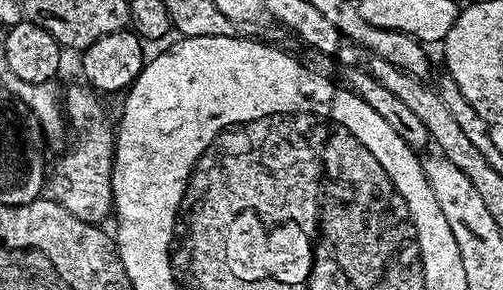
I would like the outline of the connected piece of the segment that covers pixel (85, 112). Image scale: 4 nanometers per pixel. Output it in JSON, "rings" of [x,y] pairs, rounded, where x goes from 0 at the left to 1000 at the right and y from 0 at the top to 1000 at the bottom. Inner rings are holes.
{"rings":[[[159,293],[161,300],[145,300],[137,317],[129,314],[125,328],[125,397],[133,414],[133,452],[139,452],[145,462],[145,483],[137,493],[137,510],[129,521],[129,538],[123,541],[121,552],[115,555],[113,566],[103,566],[101,600],[93,617],[93,645],[99,659],[103,683],[111,686],[117,707],[125,707],[125,721],[133,721],[133,734],[141,734],[149,748],[157,748],[157,762],[165,762],[167,769],[181,769],[187,776],[207,772],[211,762],[209,752],[219,752],[221,731],[225,728],[225,510],[229,503],[229,438],[221,421],[217,428],[217,397],[209,386],[209,369],[199,355],[195,317],[187,314],[183,300],[175,293]]]}

